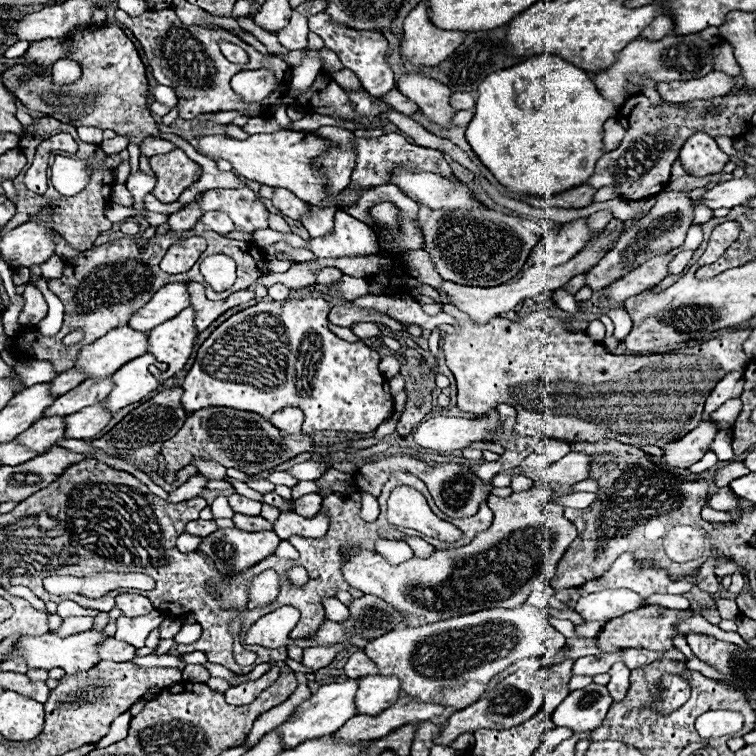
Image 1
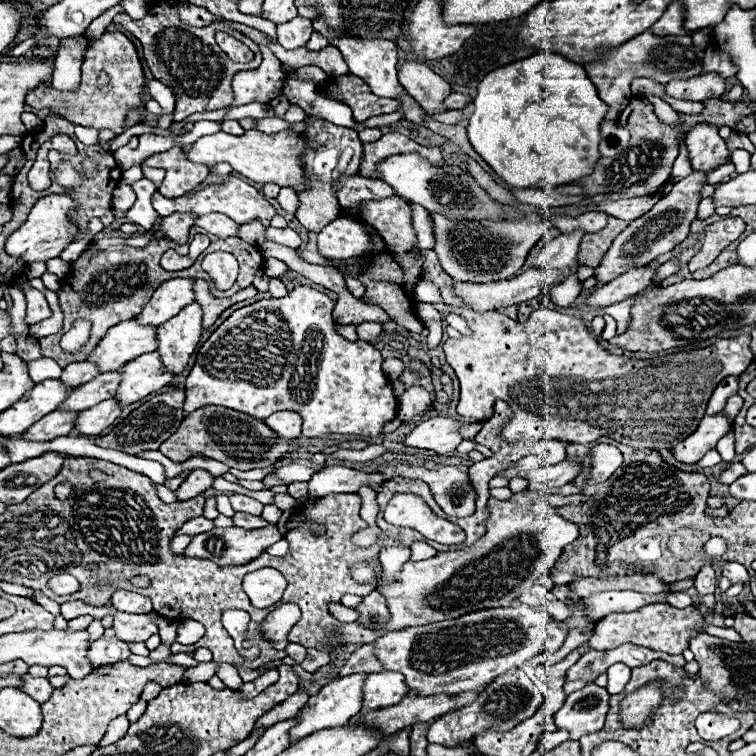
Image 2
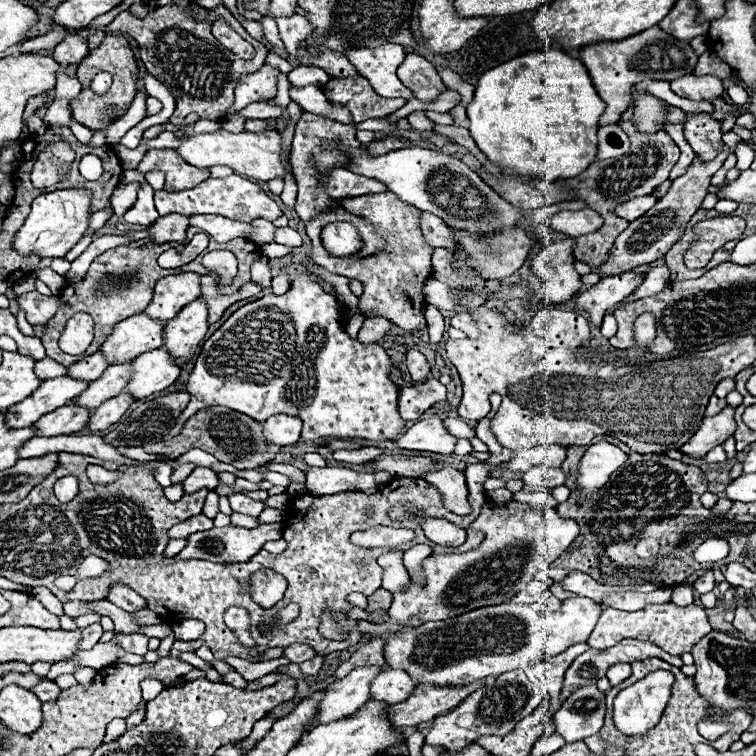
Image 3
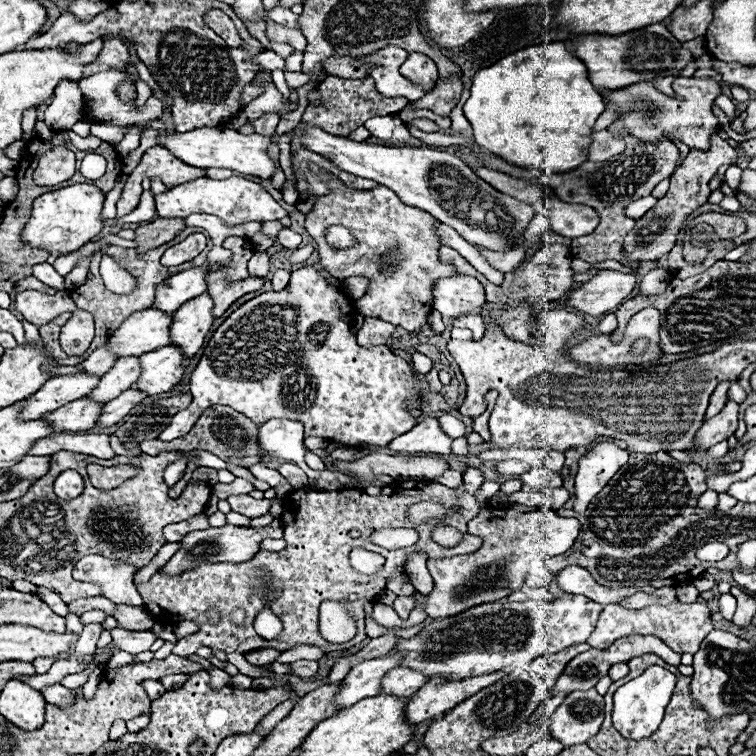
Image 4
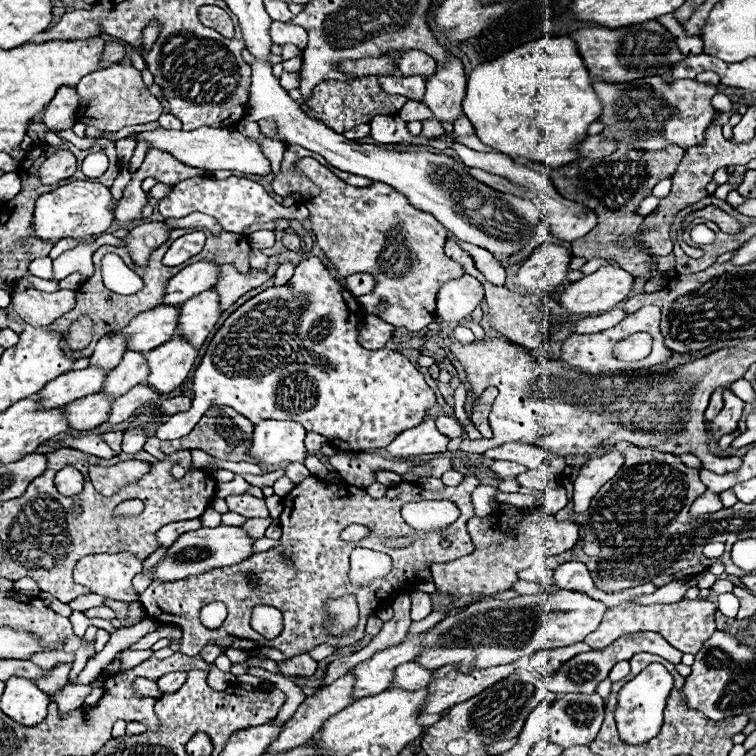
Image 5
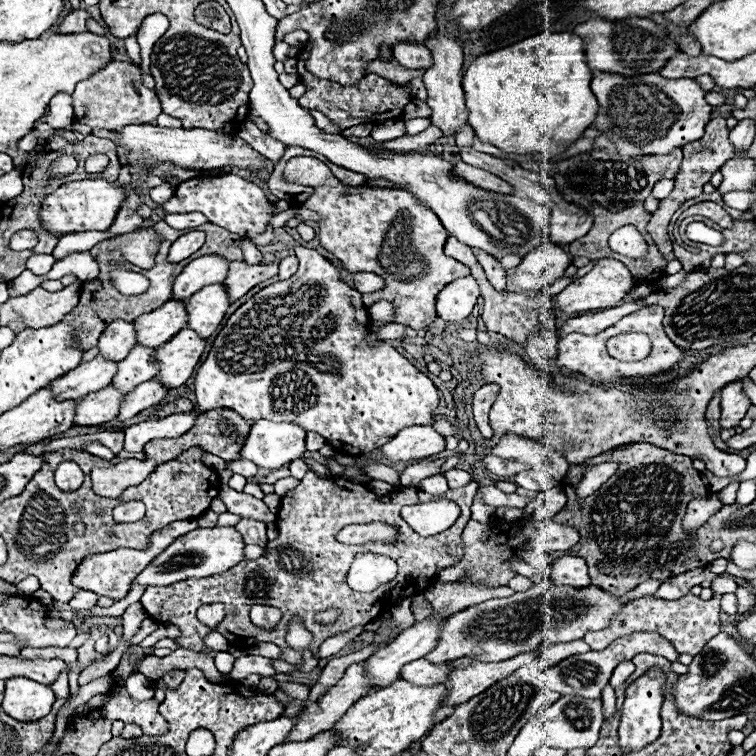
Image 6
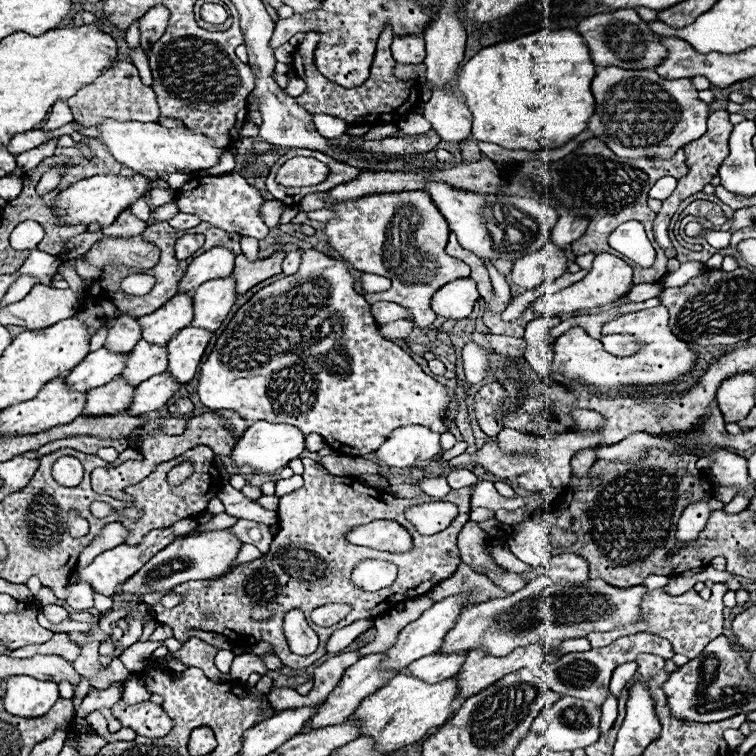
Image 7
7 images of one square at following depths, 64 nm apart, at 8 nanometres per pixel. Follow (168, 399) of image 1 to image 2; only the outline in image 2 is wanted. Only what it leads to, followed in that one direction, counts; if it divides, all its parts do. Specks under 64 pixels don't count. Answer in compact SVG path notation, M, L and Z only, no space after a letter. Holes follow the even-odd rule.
M172 390L166 394L158 394L152 400L148 400L146 404L142 404L140 408L132 410L120 424L116 424L108 436L102 436L96 440L98 446L102 448L110 448L110 450L118 450L118 452L126 452L132 456L142 454L144 450L158 450L160 444L164 442L162 438L170 438L178 426L184 420L184 412L182 412L182 404L184 404L184 392L182 390Z

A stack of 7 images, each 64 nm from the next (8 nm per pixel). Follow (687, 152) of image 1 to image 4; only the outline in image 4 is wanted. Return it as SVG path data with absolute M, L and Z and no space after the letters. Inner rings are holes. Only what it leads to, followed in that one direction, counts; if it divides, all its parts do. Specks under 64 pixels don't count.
M678 76L672 84L676 98L668 98L662 92L658 92L652 82L640 82L632 84L626 90L614 90L606 92L604 100L628 106L628 118L632 116L630 124L626 124L628 132L644 142L654 142L654 134L676 134L684 144L696 150L708 150L710 148L710 136L720 130L718 118L712 114L710 106L712 102L722 94L720 84L712 78L682 78Z

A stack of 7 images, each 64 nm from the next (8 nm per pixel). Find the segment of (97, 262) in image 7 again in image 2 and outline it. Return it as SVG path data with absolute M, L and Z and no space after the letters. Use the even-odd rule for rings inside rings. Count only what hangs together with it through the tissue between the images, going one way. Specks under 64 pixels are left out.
M172 214L162 220L160 230L162 230L164 238L172 238L178 244L186 244L188 232L194 226L196 218L198 218L198 214Z

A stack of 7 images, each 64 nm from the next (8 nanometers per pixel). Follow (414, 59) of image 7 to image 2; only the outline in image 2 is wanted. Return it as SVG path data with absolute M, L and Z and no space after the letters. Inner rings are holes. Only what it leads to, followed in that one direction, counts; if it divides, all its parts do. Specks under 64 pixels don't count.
M418 60L406 62L398 72L398 80L406 90L406 94L412 96L426 114L446 112L444 98L446 94L452 92L452 88L438 74L434 74L426 64Z

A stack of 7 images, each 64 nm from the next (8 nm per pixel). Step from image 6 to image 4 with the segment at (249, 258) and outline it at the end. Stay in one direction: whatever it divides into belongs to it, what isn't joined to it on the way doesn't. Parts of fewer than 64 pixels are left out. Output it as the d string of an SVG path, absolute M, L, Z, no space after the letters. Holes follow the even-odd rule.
M256 252L252 256L252 260L248 262L248 270L250 270L250 276L266 278L268 276L268 254L266 252Z

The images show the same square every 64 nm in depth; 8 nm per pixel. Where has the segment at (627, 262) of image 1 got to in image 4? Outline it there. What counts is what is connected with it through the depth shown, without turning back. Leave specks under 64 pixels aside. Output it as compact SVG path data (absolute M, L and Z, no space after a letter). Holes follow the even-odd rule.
M714 134L710 138L710 150L708 152L690 150L682 168L672 174L670 190L666 192L666 196L660 198L656 202L656 206L652 210L648 210L640 220L636 220L634 228L624 236L622 248L624 248L624 254L628 256L628 260L648 262L648 260L660 260L662 256L666 256L674 248L676 234L680 232L688 214L692 214L696 208L700 208L708 200L708 196L710 196L708 184L710 184L712 176L718 172L718 168L722 164L736 162L736 160L738 160L738 150L732 148L728 142L724 142L718 134Z

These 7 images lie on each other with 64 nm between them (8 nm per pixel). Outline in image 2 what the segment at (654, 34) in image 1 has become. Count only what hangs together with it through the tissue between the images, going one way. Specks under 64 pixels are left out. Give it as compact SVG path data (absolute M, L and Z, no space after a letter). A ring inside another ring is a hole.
M674 2L674 4L660 16L660 20L650 28L650 32L656 34L656 36L668 36L668 34L686 36L686 34L692 34L692 32L684 30L682 22L684 22L684 6L682 6L680 2Z

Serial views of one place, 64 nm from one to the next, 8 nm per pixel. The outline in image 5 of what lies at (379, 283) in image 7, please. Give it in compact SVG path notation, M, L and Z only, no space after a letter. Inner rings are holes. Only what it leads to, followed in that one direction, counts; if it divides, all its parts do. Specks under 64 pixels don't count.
M352 274L352 276L346 276L344 278L344 284L346 288L354 294L354 296L362 296L362 294L368 294L374 290L376 282L370 274Z

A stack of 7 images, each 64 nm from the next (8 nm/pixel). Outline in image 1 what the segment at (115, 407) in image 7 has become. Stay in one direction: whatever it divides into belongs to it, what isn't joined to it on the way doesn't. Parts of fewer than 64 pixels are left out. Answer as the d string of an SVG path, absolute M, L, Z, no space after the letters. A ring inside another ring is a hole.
M52 416L52 418L40 418L36 424L32 424L28 430L24 430L20 436L16 436L16 442L36 454L44 454L60 438L64 438L64 418Z

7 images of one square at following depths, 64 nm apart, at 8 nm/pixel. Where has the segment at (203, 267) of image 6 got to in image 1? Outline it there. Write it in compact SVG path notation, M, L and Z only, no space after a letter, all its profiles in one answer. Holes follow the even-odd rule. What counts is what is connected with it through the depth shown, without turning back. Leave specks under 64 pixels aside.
M180 282L168 284L168 286L162 286L150 302L146 302L138 312L132 314L128 326L132 330L148 332L154 326L174 318L188 306L190 306L190 298L186 292L186 284L180 284Z

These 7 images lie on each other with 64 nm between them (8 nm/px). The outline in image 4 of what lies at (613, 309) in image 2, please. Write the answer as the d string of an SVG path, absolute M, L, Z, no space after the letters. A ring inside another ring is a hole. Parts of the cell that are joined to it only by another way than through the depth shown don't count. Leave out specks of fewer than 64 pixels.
M654 268L650 270L642 282L640 282L640 294L642 296L652 296L652 294L662 294L668 288L670 282L670 272L662 270L662 268Z

